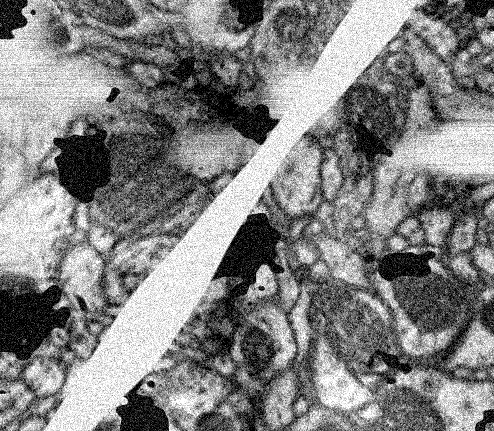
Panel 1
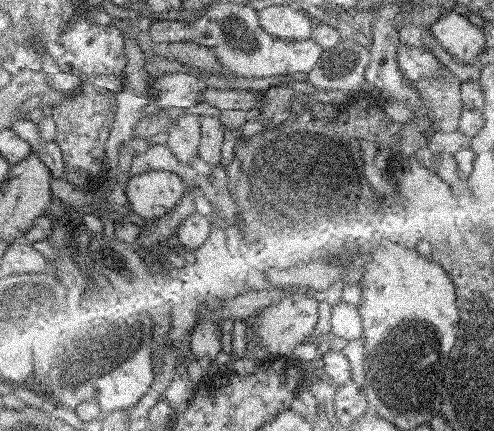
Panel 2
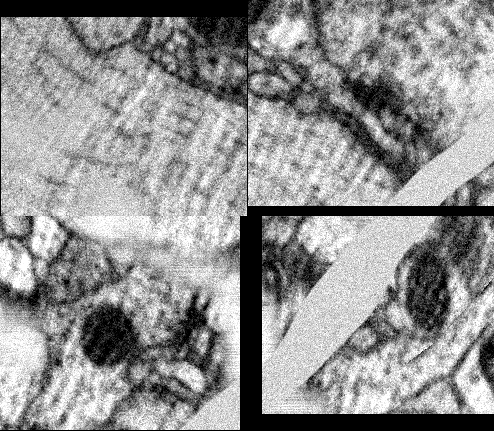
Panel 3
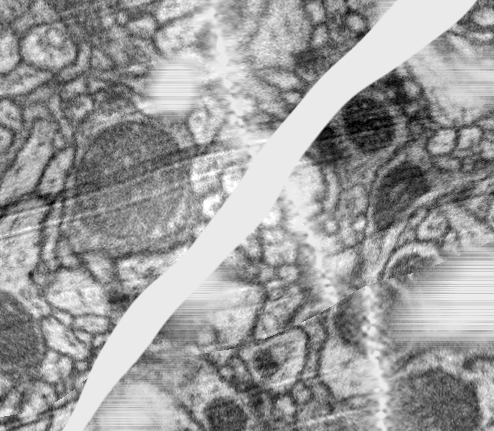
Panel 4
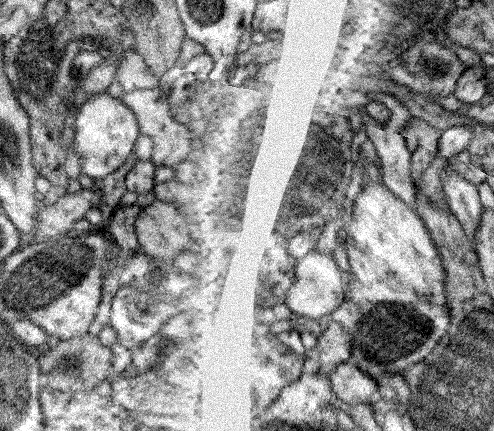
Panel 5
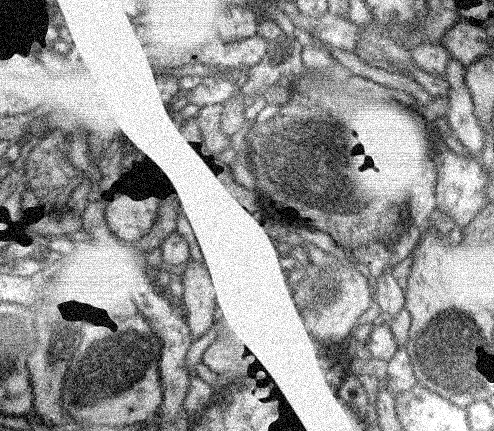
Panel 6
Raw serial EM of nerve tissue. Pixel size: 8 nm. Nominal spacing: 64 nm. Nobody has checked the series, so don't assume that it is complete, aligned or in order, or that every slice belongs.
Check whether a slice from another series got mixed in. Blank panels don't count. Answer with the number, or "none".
3

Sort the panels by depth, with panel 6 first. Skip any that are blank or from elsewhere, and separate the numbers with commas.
6, 2, 4, 5, 1

